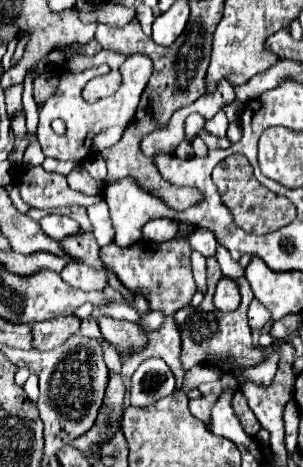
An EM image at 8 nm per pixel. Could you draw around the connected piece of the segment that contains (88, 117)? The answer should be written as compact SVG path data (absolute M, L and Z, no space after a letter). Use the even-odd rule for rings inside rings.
M131 54L119 68L121 76L123 76L123 84L121 88L117 90L117 100L111 100L111 98L101 98L93 104L85 102L81 92L85 88L85 84L95 78L95 76L101 76L101 74L107 74L109 72L109 66L97 66L97 68L89 68L89 70L83 70L83 72L63 72L61 74L61 82L59 82L59 88L55 92L55 96L51 96L45 106L39 110L39 126L37 126L37 138L39 138L39 144L43 148L43 154L45 156L51 156L51 158L59 158L59 160L71 160L75 164L83 164L89 154L93 152L93 138L97 134L101 134L103 130L107 130L109 126L127 126L129 120L133 120L135 116L135 110L139 106L139 98L141 98L141 92L145 90L151 74L153 74L153 62L149 60L149 56L145 54ZM53 118L61 118L65 120L67 124L67 132L63 138L59 138L57 134L53 134L51 130L51 122Z

